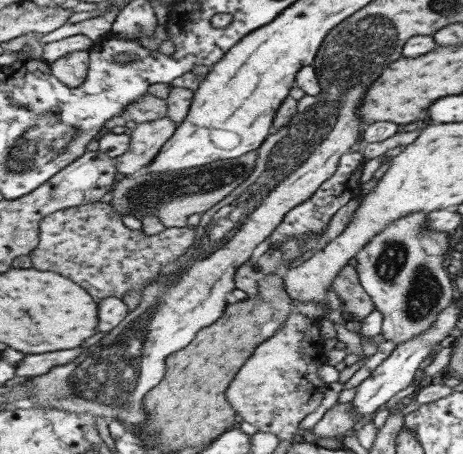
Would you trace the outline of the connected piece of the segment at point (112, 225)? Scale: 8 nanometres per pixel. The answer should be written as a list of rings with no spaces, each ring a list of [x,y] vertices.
[[[92,202],[67,207],[42,218],[37,227],[36,248],[28,253],[31,267],[40,272],[54,272],[82,285],[92,299],[116,297],[126,292],[141,293],[156,278],[160,268],[188,251],[194,232],[191,227],[164,228],[156,235],[128,229],[110,203]]]

